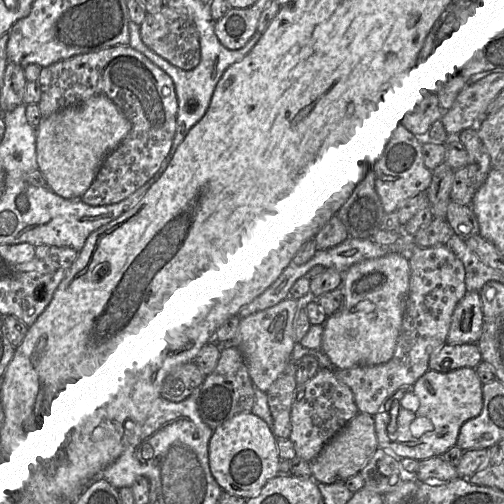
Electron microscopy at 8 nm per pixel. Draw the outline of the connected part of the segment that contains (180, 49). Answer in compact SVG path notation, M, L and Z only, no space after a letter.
M167 5L157 13L146 14L141 24L141 39L149 49L183 71L192 71L200 64L200 37L195 22Z

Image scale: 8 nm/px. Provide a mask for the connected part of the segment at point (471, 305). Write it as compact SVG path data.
M466 291L452 306L446 322L446 342L474 342L480 331L482 315L477 291Z

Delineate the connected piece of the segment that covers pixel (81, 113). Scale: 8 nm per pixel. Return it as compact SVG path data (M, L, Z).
M104 95L93 96L81 105L42 117L36 127L37 162L50 189L65 199L82 200L106 157L120 145L130 130L130 121Z

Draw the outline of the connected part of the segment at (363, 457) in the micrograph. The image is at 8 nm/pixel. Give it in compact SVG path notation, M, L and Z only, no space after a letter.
M367 413L358 414L326 445L311 462L311 477L317 483L333 484L345 482L358 474L377 450L378 443L375 433L374 418Z

